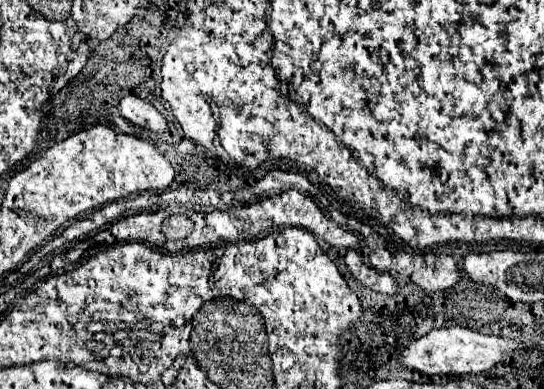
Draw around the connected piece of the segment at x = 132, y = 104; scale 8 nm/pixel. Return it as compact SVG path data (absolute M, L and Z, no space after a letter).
M135 94L125 96L125 104L119 104L119 112L131 124L135 124L143 130L149 130L151 134L163 134L169 130L167 120L159 114L159 110Z

